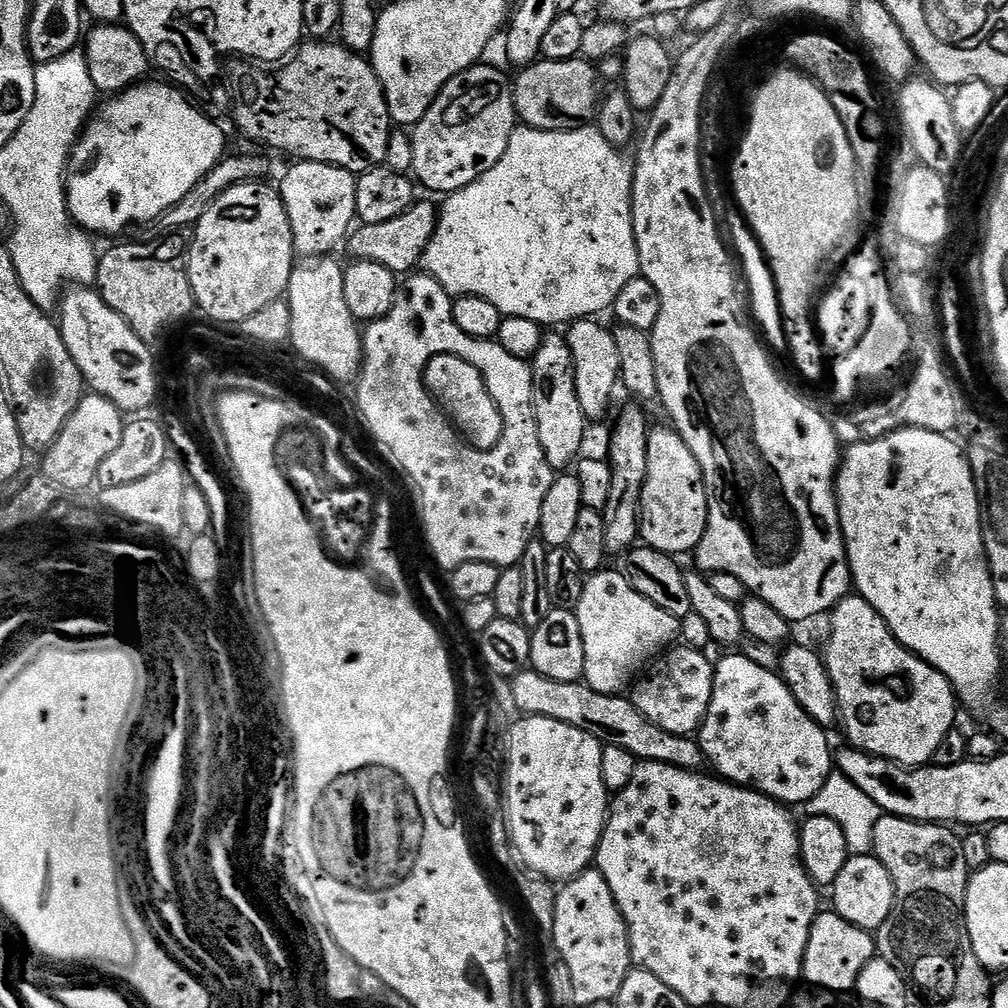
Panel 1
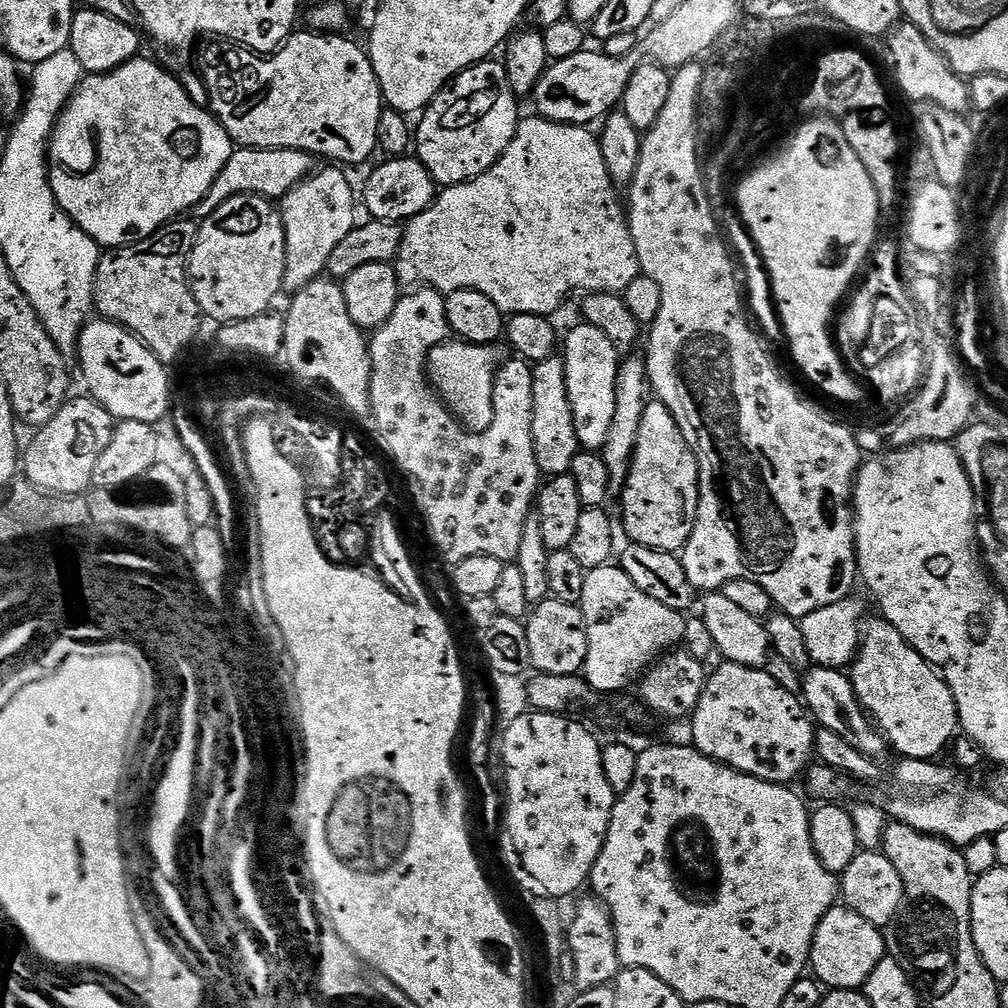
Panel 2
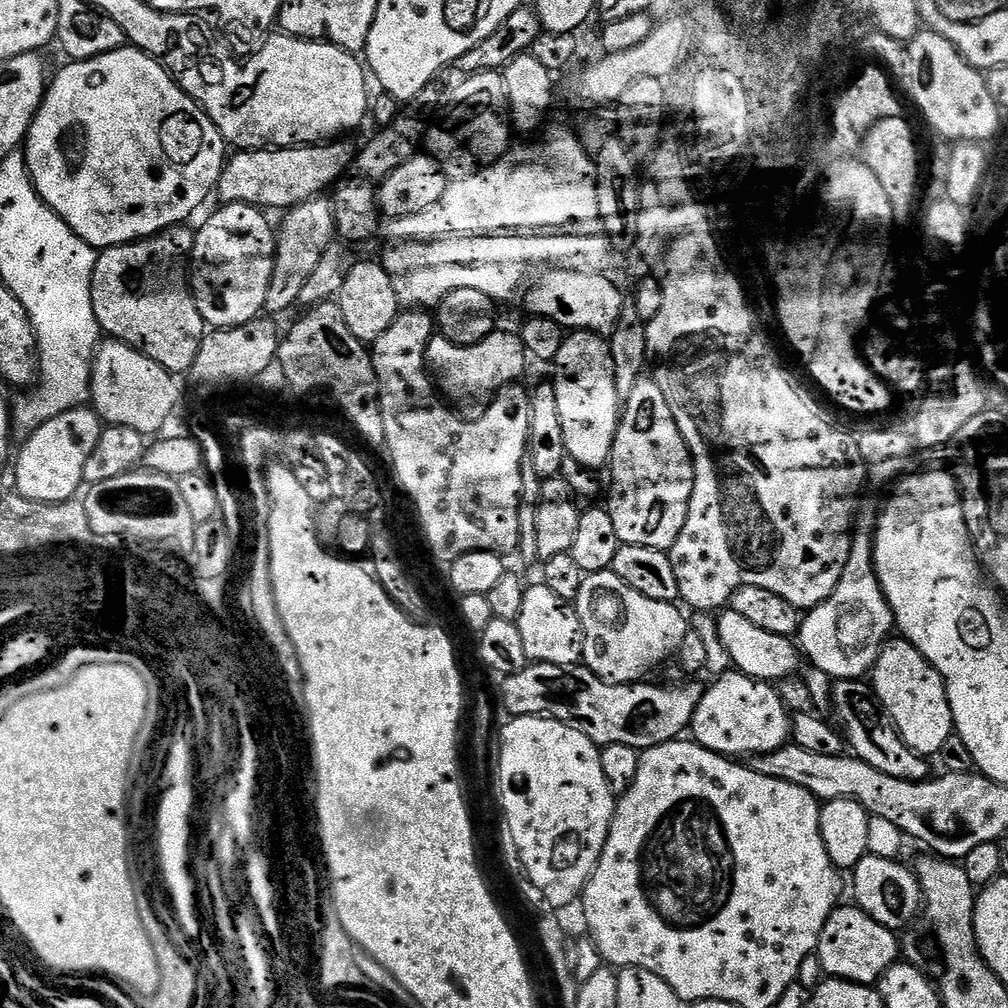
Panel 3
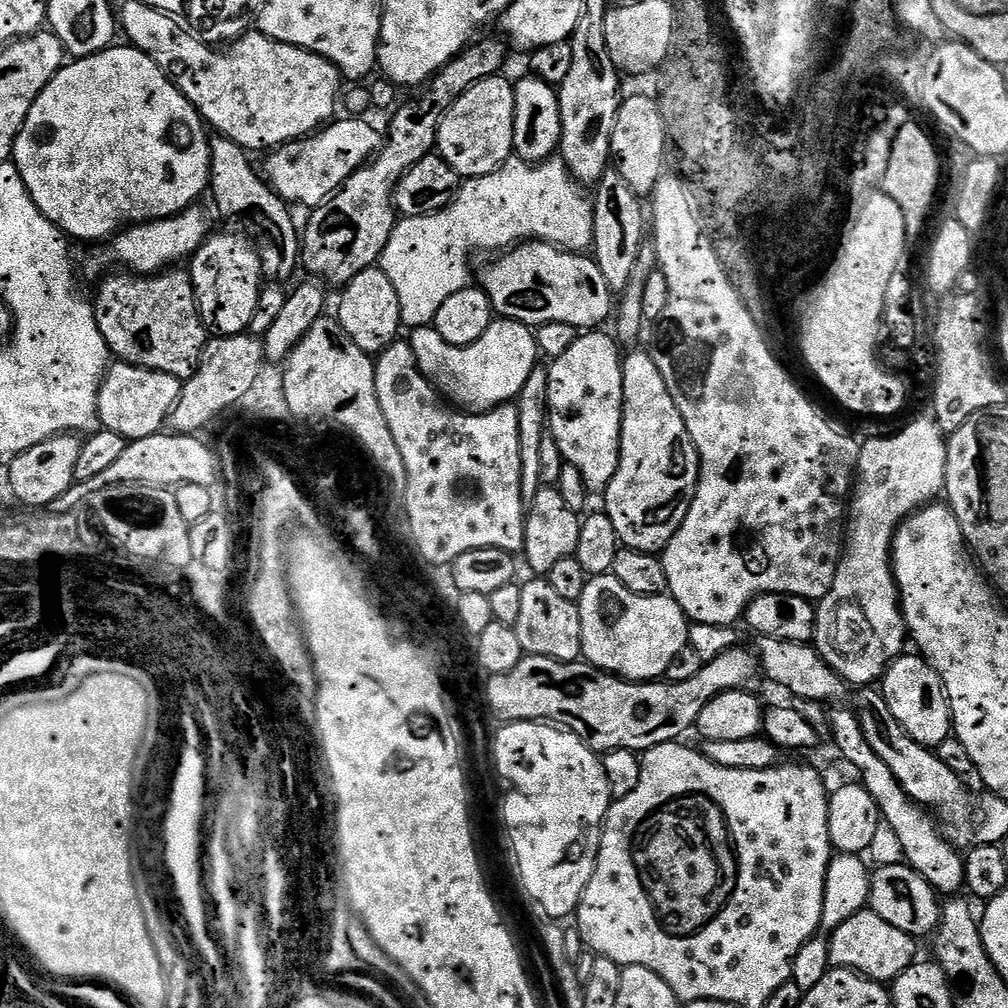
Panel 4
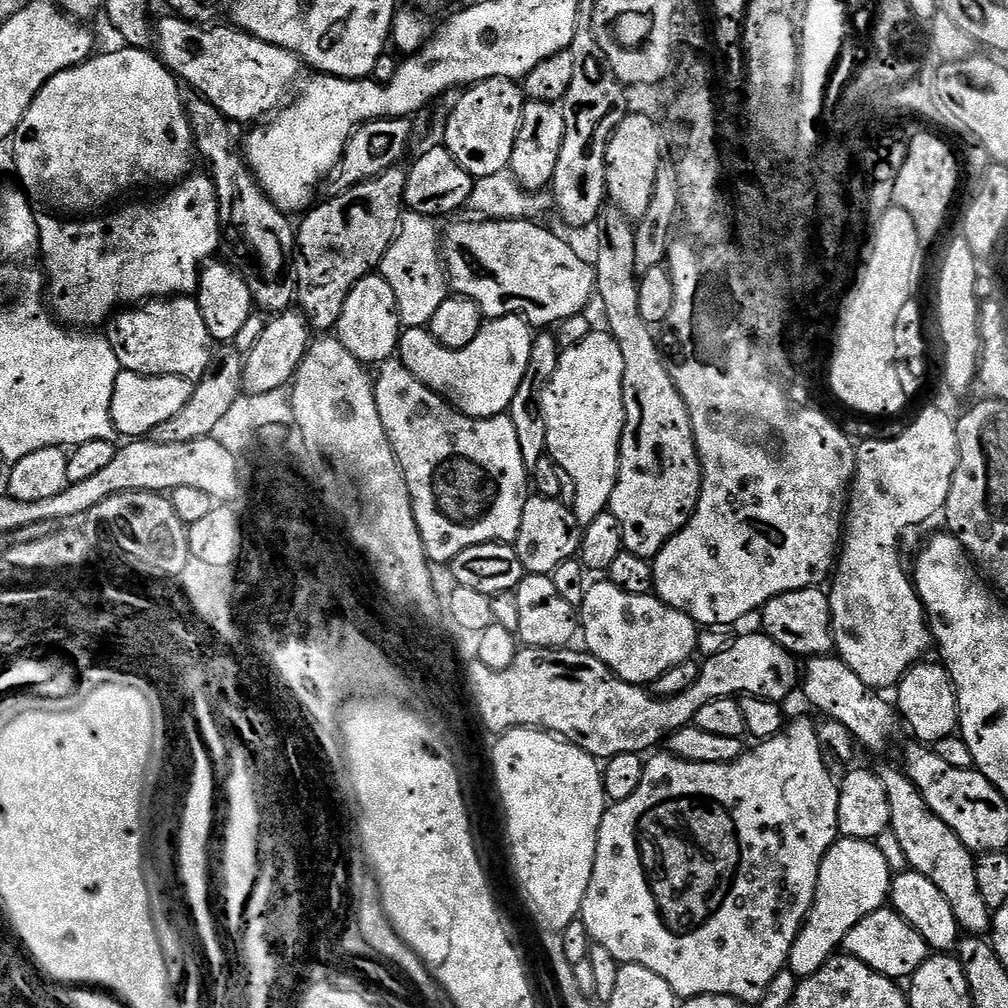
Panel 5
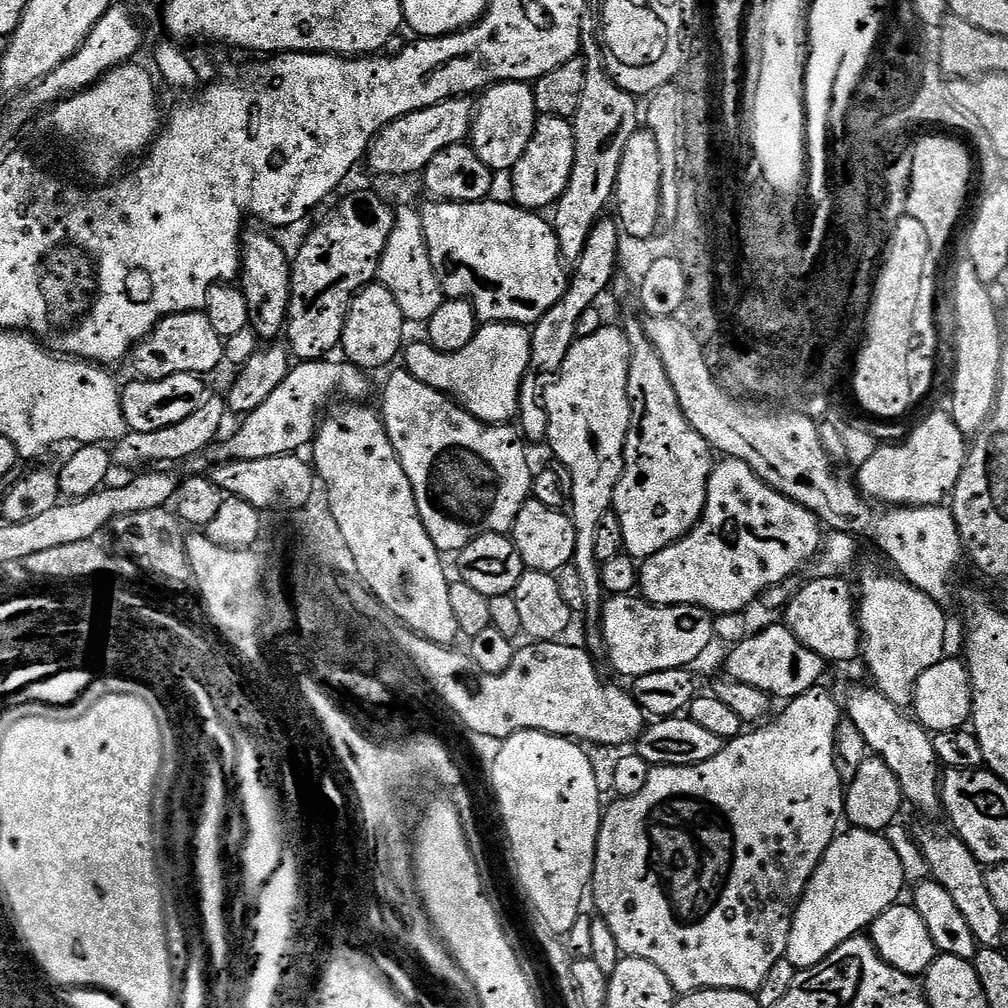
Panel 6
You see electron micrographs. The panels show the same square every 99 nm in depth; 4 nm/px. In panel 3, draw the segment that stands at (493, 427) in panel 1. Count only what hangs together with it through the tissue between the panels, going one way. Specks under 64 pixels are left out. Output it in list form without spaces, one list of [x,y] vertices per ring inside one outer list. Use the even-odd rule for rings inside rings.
[[[497,330],[477,344],[455,344],[436,334],[428,343],[426,364],[430,369],[431,379],[449,401],[483,405],[491,401],[497,392],[521,379],[519,376],[523,374],[524,367],[530,364],[530,357],[515,331]]]

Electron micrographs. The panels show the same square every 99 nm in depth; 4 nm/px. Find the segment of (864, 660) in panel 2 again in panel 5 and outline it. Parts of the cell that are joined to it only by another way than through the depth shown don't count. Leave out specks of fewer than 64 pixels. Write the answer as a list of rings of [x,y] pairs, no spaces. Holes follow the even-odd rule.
[[[921,662],[900,680],[895,689],[895,707],[899,715],[912,727],[912,732],[917,741],[925,745],[934,746],[942,738],[953,735],[957,731],[961,710],[956,703],[956,687],[952,685],[952,677],[943,663],[928,664]]]

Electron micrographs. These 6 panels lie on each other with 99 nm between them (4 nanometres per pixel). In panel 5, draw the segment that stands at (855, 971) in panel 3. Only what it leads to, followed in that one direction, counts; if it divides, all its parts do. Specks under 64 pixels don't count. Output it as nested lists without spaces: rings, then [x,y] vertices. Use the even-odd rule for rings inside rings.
[[[891,906],[874,910],[874,914],[866,914],[866,918],[862,918],[854,930],[846,934],[842,948],[847,955],[866,962],[866,966],[878,974],[897,982],[911,978],[930,955],[926,938],[922,938],[922,934],[918,934],[918,930],[914,930],[914,926],[910,926],[910,922],[906,922],[906,918],[899,916]]]

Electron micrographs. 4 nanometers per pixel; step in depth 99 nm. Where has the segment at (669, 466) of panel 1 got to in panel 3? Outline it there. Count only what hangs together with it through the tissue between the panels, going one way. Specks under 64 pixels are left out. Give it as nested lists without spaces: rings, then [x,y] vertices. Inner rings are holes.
[[[641,378],[631,391],[628,401],[623,403],[620,425],[612,447],[611,468],[612,485],[609,488],[607,485],[606,488],[606,507],[614,521],[614,530],[620,543],[650,546],[663,552],[671,550],[678,534],[682,534],[682,526],[686,526],[686,514],[694,490],[696,471],[692,465],[690,450],[682,438],[682,430],[678,430],[678,422],[674,422],[674,414],[670,414],[670,406],[666,406],[666,394],[658,390],[655,378]]]

